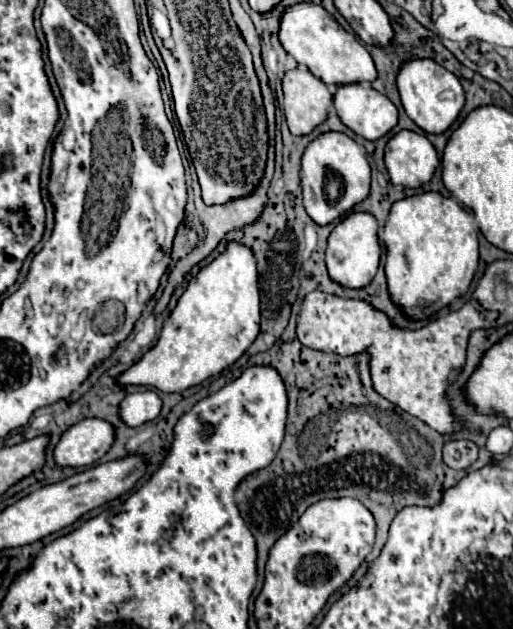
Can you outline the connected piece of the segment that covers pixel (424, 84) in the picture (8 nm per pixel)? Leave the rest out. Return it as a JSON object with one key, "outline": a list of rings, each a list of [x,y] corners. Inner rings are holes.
{"outline":[[[434,60],[404,62],[398,74],[398,90],[408,118],[426,134],[446,132],[458,120],[464,108],[462,84],[456,80],[456,76],[452,76],[452,72],[448,72],[444,66],[436,64]]]}

